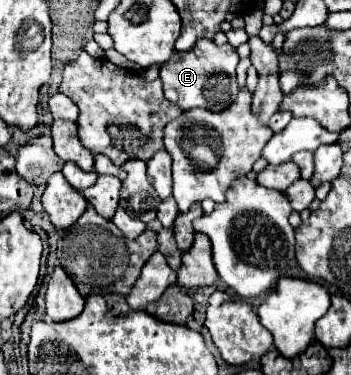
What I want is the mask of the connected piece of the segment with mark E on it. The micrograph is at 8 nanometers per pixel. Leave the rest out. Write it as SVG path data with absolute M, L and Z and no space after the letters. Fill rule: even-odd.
M198 40L192 50L178 52L166 64L162 64L160 78L164 82L164 94L170 102L178 104L182 110L200 106L220 112L228 108L238 94L236 66L238 66L238 54L234 46L230 44L216 46L212 40Z

